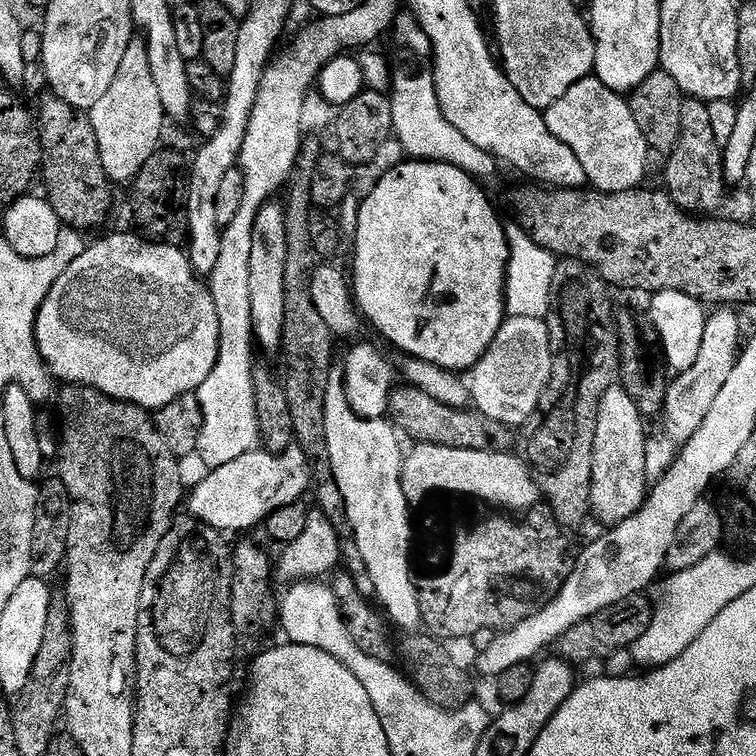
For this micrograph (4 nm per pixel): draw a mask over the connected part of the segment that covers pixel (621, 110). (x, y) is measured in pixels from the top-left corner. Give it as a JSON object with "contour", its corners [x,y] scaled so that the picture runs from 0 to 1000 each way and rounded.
{"contour":[[[779,103],[765,108],[738,135],[733,135],[718,149],[728,177],[755,198],[772,221],[776,242],[795,257],[829,257],[845,250],[852,238],[852,226],[857,222],[860,194],[849,172],[844,172],[844,161],[839,161],[835,136],[821,123],[807,120],[796,107]]]}

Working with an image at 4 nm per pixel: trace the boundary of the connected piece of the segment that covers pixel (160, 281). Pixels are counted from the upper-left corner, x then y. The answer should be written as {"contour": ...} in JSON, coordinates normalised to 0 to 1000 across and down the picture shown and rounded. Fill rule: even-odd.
{"contour":[[[153,307],[128,323],[118,321],[102,344],[79,364],[77,373],[66,384],[66,389],[56,399],[53,414],[48,418],[48,456],[53,471],[58,476],[58,485],[75,504],[86,509],[127,513],[135,521],[149,524],[153,529],[168,529],[172,534],[181,534],[185,540],[210,542],[230,532],[237,524],[258,520],[259,515],[278,500],[278,489],[288,479],[291,462],[291,433],[288,431],[288,414],[280,398],[276,382],[263,376],[261,361],[255,360],[249,340],[234,324],[208,323],[205,320],[188,320],[184,311],[173,312],[169,307]]]}

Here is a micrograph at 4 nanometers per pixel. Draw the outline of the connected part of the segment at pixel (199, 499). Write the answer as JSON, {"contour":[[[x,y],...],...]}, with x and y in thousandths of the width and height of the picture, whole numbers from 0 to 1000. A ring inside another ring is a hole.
{"contour":[[[388,590],[370,601],[361,601],[349,593],[332,597],[331,601],[320,601],[308,611],[279,620],[272,627],[275,630],[261,640],[255,651],[253,647],[249,656],[253,675],[250,679],[258,687],[295,704],[328,701],[339,694],[343,697],[366,673],[398,663],[405,656],[402,655],[405,648],[409,649],[414,639],[411,618],[414,619],[413,611],[407,607],[402,594],[396,590]]]}

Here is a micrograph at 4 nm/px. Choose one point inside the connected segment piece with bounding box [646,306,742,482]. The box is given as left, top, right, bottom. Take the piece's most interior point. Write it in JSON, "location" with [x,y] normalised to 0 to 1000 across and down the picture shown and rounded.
{"location":[909,532]}

